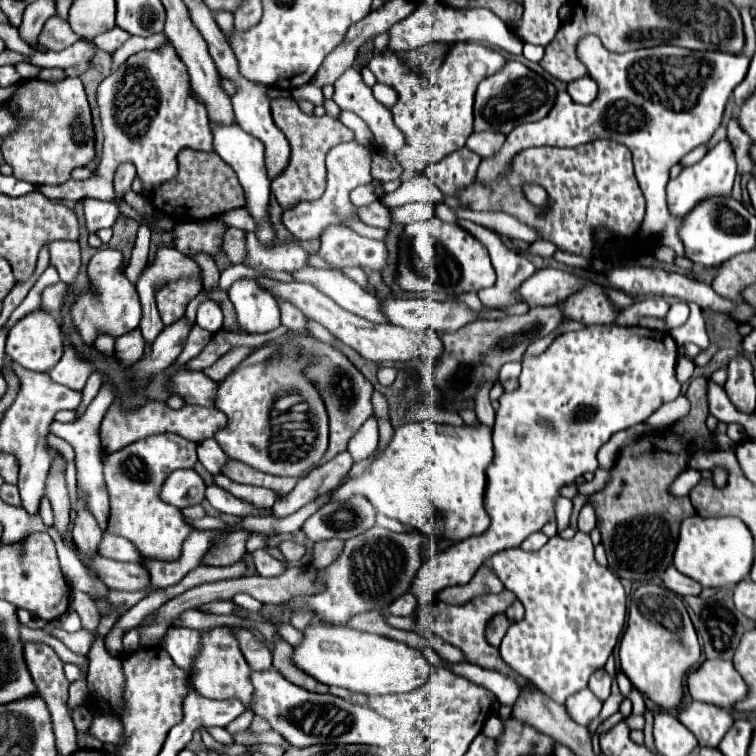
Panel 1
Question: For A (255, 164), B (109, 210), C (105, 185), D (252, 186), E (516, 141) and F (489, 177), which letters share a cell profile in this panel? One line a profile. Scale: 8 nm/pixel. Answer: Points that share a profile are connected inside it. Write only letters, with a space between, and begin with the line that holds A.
A D
B
C
E F

